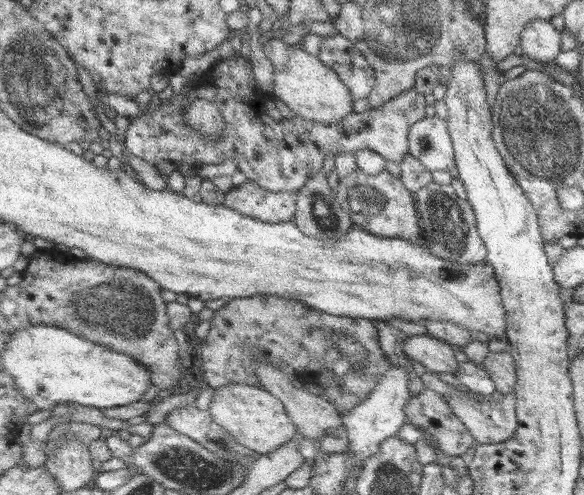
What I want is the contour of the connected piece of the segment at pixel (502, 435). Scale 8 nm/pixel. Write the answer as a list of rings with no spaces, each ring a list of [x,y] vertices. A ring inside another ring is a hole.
[[[511,392],[503,399],[489,402],[469,397],[446,397],[451,412],[464,423],[471,435],[481,444],[496,444],[515,433],[516,395]]]

